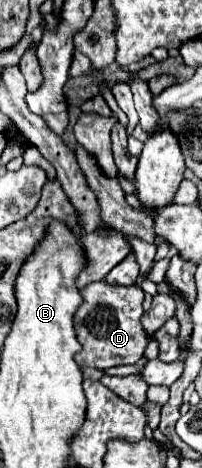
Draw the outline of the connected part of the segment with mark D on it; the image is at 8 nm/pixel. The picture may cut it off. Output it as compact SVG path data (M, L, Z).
M92 282L80 290L82 304L74 314L74 330L82 350L74 356L78 366L92 366L106 370L122 364L138 364L148 344L146 332L140 324L144 292L140 286L108 286L102 282Z

